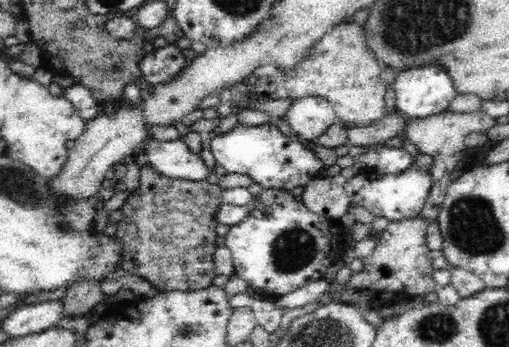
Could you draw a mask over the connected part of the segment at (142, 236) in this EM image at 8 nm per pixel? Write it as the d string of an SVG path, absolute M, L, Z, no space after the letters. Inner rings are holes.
M145 164L140 168L140 181L139 187L135 189L135 193L131 193L123 206L120 208L122 214L122 221L117 223L116 235L118 236L119 242L121 242L123 247L123 261L121 261L123 271L127 273L132 273L146 279L158 290L181 290L181 291L191 291L191 290L202 290L207 286L211 285L211 281L217 277L217 272L215 271L215 262L214 262L214 251L217 249L217 233L215 228L218 223L215 220L215 214L219 210L219 207L222 205L222 191L221 187L218 184L213 184L208 180L201 181L189 181L188 179L173 179L165 178L161 175L155 173L155 170L151 169L151 166Z

